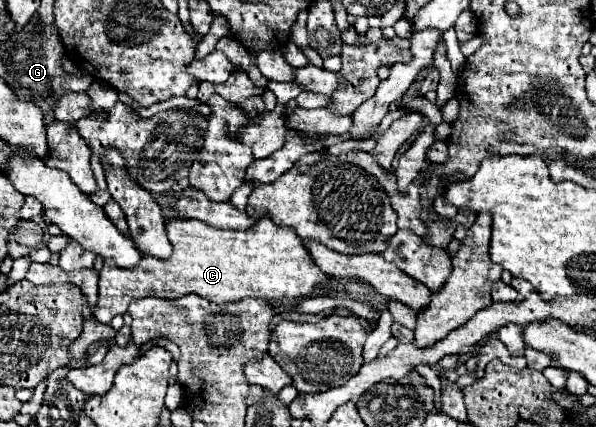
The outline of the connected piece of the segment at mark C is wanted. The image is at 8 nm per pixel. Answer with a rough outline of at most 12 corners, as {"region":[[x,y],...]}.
{"region":[[172,219],[174,253],[104,259],[94,317],[198,293],[296,305],[334,277],[292,227]]}

